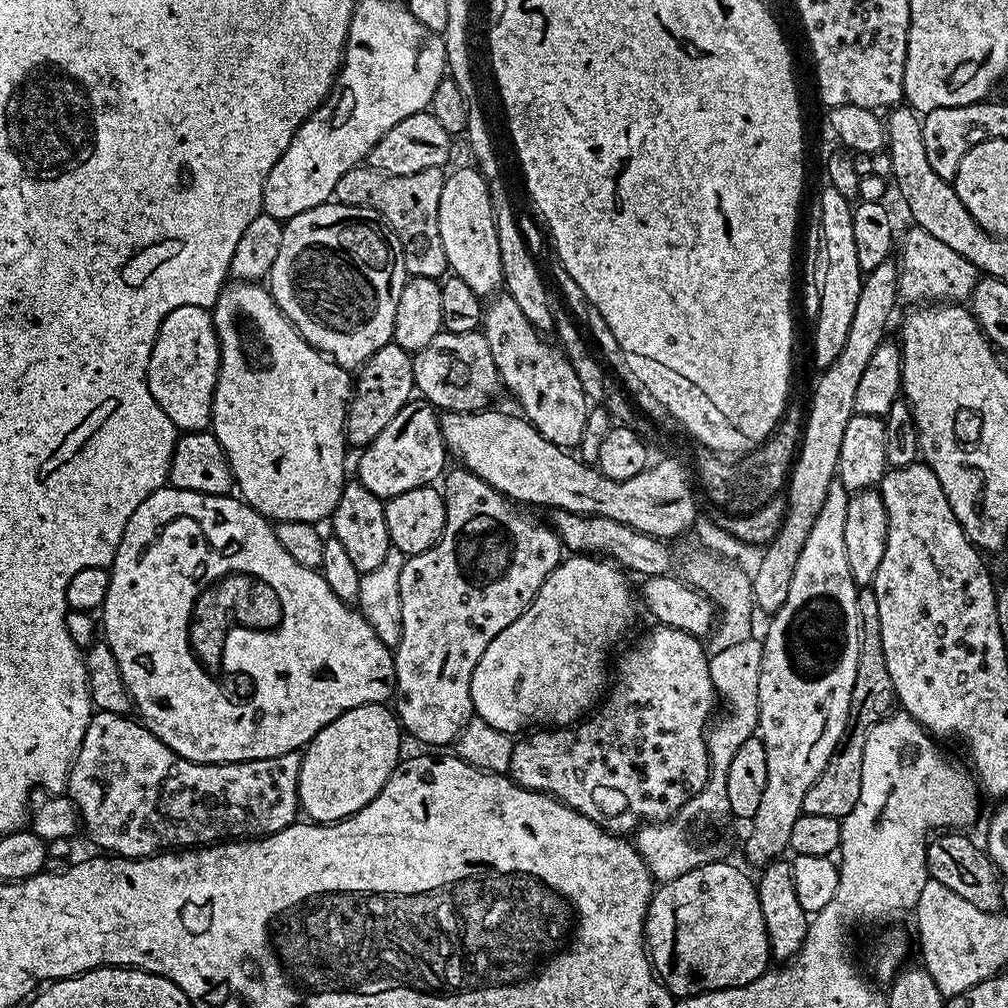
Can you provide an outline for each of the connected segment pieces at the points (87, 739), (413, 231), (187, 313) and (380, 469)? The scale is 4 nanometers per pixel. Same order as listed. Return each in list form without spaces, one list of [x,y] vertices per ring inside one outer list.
[[[96,712],[68,772],[66,795],[76,806],[83,831],[85,828],[100,847],[97,849],[133,858],[154,856],[165,850],[211,846],[233,838],[272,836],[297,823],[300,758],[300,752],[291,752],[241,764],[195,764],[167,748],[139,719]]]
[[[367,166],[351,168],[338,178],[332,200],[337,204],[372,208],[396,233],[402,250],[404,271],[409,277],[436,280],[449,271],[446,250],[438,234],[438,201],[442,199],[444,168],[418,170],[418,174],[386,174]]]
[[[202,306],[170,310],[156,335],[148,363],[148,389],[181,433],[203,432],[212,423],[212,399],[220,369],[220,343],[212,313]]]
[[[423,398],[409,400],[406,406],[402,406],[402,410],[398,410],[398,414],[394,414],[394,418],[390,418],[390,423],[382,429],[382,434],[369,442],[359,456],[355,479],[366,486],[370,494],[385,502],[398,494],[406,494],[406,490],[435,485],[445,471],[444,456],[446,457],[437,409]]]

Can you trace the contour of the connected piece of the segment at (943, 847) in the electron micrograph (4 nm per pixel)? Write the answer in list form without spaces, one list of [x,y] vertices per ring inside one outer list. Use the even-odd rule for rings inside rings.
[[[944,830],[929,839],[928,875],[942,882],[942,886],[954,890],[954,894],[966,898],[966,902],[978,906],[978,910],[1000,912],[1003,906],[1001,873],[988,857],[987,851],[964,835],[968,834],[960,830]]]

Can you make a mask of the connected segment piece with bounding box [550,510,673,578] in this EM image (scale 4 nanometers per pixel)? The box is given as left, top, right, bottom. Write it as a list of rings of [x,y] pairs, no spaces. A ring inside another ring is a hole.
[[[559,510],[553,511],[551,516],[550,527],[569,553],[591,554],[597,558],[607,558],[629,573],[641,572],[641,577],[644,578],[666,576],[673,571],[672,552],[664,545],[667,543],[661,537],[639,532],[622,522],[614,522],[614,518],[583,516],[577,512]]]

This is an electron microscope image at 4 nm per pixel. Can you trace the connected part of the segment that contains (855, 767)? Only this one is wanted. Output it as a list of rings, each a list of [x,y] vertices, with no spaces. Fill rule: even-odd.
[[[870,588],[859,589],[857,596],[861,627],[865,635],[861,637],[858,674],[850,698],[850,710],[846,726],[842,730],[842,738],[838,738],[838,746],[834,746],[834,754],[830,754],[826,770],[818,774],[816,784],[810,786],[810,790],[806,790],[806,798],[802,798],[803,815],[806,816],[841,821],[854,810],[854,806],[858,806],[858,798],[862,794],[862,758],[866,751],[866,734],[870,734],[874,726],[878,726],[894,712],[890,670],[886,670],[886,658],[881,650],[877,598]]]

